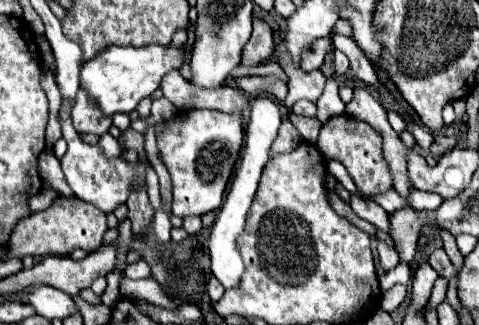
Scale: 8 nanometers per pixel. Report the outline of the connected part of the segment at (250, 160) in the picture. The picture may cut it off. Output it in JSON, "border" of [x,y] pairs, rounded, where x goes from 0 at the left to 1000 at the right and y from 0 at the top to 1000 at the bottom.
{"border":[[[557,295],[528,302],[528,314],[524,314],[524,369],[520,369],[520,388],[516,388],[516,406],[511,406],[511,449],[507,449],[495,523],[491,523],[491,542],[486,542],[482,578],[478,578],[474,609],[470,609],[470,622],[466,622],[457,658],[453,658],[453,677],[441,702],[441,732],[436,732],[441,831],[470,886],[491,886],[503,868],[503,849],[507,849],[511,825],[507,825],[507,800],[503,800],[503,782],[495,769],[491,738],[511,702],[511,665],[524,640],[532,585],[541,572],[545,529],[549,529],[549,517],[557,505],[557,486],[562,486],[562,455],[566,455],[566,443],[578,418],[582,388],[587,388],[587,345],[582,345],[578,314],[570,302],[557,302]]]}

